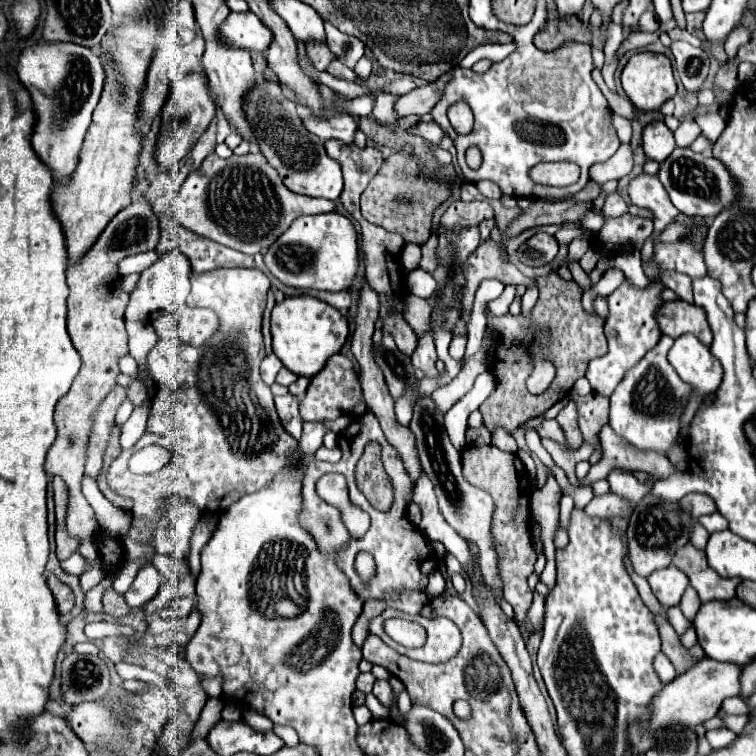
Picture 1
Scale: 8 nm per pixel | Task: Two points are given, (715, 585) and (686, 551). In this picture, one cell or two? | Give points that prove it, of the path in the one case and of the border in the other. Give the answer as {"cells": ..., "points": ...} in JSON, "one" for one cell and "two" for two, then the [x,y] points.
{"cells":"one","points":[[699,576]]}

